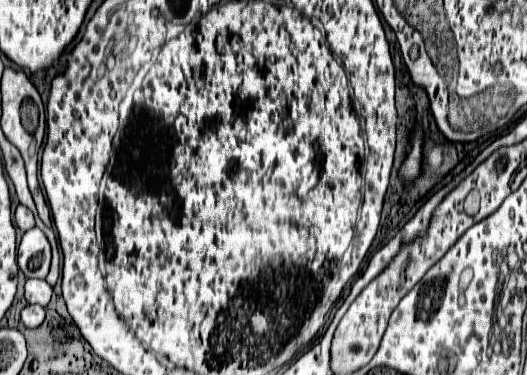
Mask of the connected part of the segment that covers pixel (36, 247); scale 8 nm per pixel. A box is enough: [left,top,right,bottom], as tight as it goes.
[19,228,51,278]

